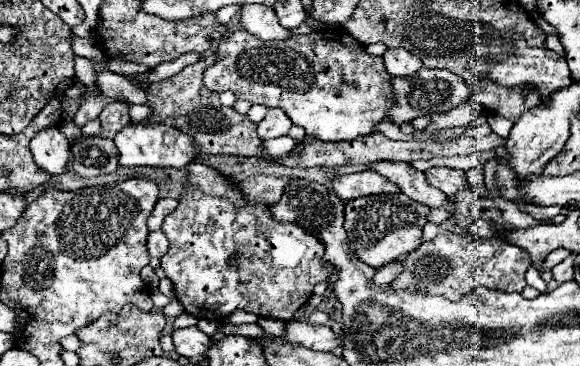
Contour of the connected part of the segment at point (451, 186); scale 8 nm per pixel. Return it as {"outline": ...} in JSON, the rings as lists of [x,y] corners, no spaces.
{"outline":[[[428,168],[424,174],[426,174],[428,184],[438,188],[446,196],[454,196],[458,190],[468,186],[468,178],[466,178],[464,170],[456,170],[456,168]]]}

